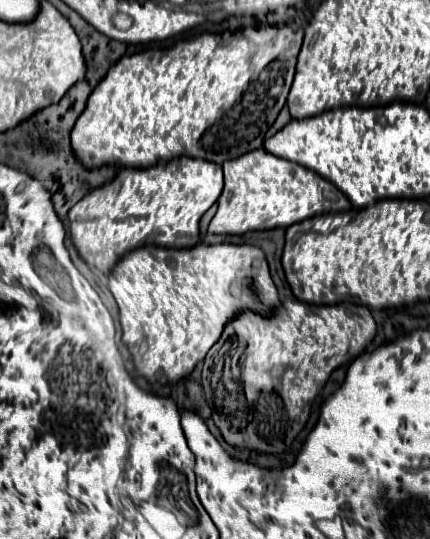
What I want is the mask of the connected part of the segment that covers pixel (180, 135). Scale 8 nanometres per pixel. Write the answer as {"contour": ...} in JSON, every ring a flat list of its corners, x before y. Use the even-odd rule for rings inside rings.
{"contour":[[260,25,224,33,200,33,166,49,154,47,122,57,110,67,106,77,92,91,86,111,74,125,70,139,74,151,78,151,78,159,92,169,106,163,146,167,166,163,182,153,186,157,214,161,218,165,226,159,238,157,236,143,240,147,248,147,248,143,254,145,258,139,264,141,266,131,286,105,302,39,302,27,294,29,290,25]]}

